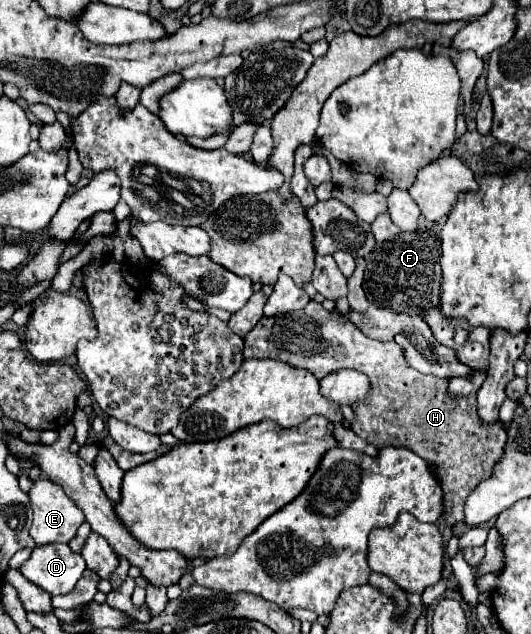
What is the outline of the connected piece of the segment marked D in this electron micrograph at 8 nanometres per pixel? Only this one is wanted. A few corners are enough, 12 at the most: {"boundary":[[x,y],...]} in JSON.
{"boundary":[[65,543],[39,545],[19,571],[65,595],[87,569]]}

